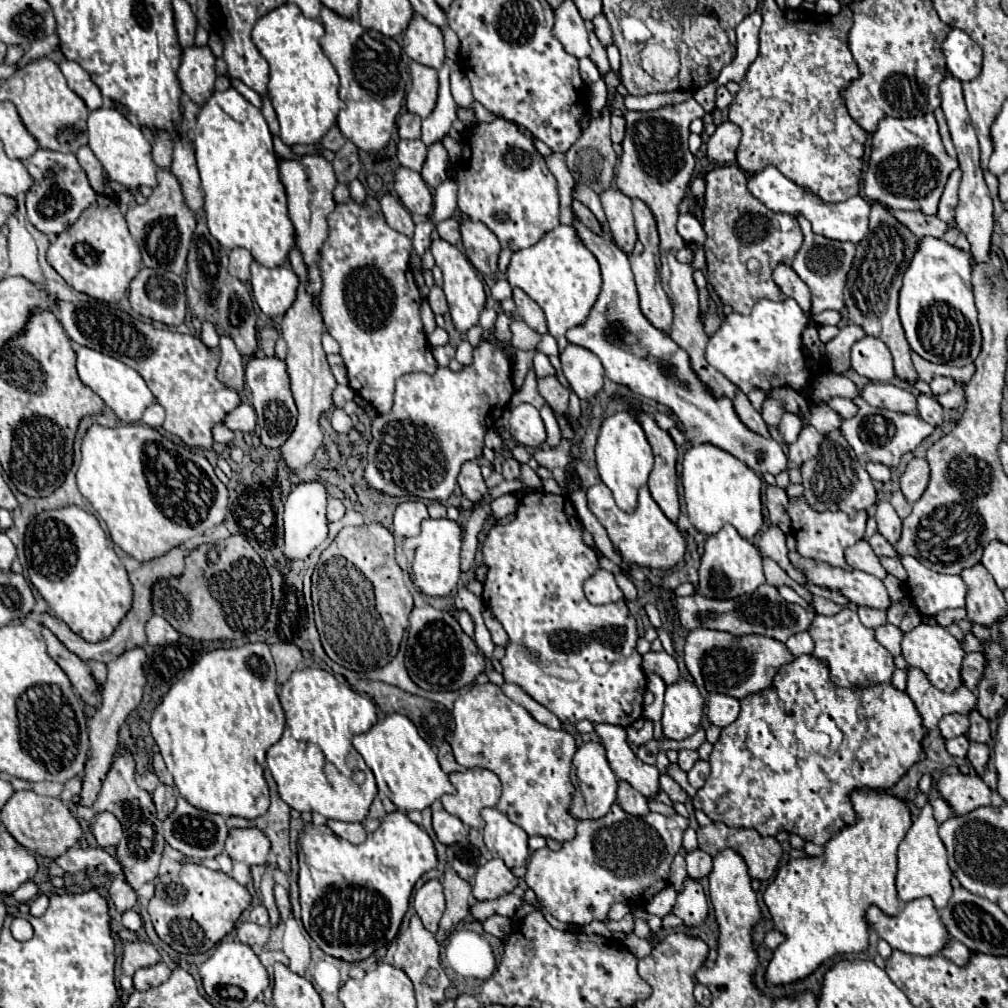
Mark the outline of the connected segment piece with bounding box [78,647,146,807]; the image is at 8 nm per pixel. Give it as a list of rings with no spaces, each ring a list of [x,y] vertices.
[[[138,647],[134,651],[126,651],[126,655],[120,655],[116,661],[108,663],[108,681],[104,683],[102,691],[102,707],[92,715],[88,721],[90,727],[90,757],[86,761],[86,767],[82,771],[82,791],[78,797],[78,805],[92,807],[100,795],[102,781],[106,777],[106,771],[110,769],[112,757],[118,749],[118,729],[126,721],[128,713],[138,707],[142,699],[142,687],[144,687],[144,675],[142,675],[142,659],[146,657],[144,649]]]

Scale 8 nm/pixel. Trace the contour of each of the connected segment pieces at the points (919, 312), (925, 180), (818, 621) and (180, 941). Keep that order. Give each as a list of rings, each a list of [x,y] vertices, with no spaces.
[[[924,237],[904,273],[900,289],[900,319],[910,347],[924,359],[944,365],[968,365],[980,353],[978,311],[972,293],[972,259],[966,251],[938,237]]]
[[[932,113],[914,119],[884,117],[872,137],[864,191],[872,201],[878,199],[890,207],[918,209],[926,215],[936,215],[946,179],[956,167],[958,161],[946,153]]]
[[[844,607],[836,615],[816,615],[814,623],[808,629],[814,639],[814,655],[818,659],[826,659],[830,665],[830,677],[840,687],[864,687],[870,683],[888,683],[894,673],[894,661],[888,649],[876,643],[874,629],[868,629],[858,619],[858,613],[850,607]]]
[[[182,863],[178,873],[168,873],[156,885],[148,913],[158,937],[180,953],[206,953],[224,939],[238,917],[252,903],[250,891],[222,871],[208,869],[202,863]]]

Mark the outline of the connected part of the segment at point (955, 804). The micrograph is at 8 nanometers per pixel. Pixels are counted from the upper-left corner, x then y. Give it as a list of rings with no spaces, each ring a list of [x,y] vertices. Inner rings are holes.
[[[976,773],[948,775],[940,779],[938,787],[956,815],[964,815],[976,807],[990,805],[990,789]]]

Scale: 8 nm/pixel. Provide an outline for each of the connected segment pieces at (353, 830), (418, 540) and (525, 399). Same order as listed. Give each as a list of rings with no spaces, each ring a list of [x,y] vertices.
[[[328,821],[326,823],[338,837],[350,841],[350,843],[364,843],[366,831],[360,823],[344,823],[344,821]]]
[[[424,519],[420,535],[404,539],[404,555],[408,561],[408,573],[412,581],[420,587],[422,593],[430,597],[450,595],[460,579],[460,547],[462,547],[462,529],[456,521],[444,519]]]
[[[528,371],[522,389],[512,395],[508,409],[516,407],[516,405],[520,405],[520,403],[530,403],[530,405],[534,405],[536,409],[542,409],[544,403],[546,403],[546,401],[540,397],[540,393],[536,391],[536,377],[534,377],[534,371]]]

